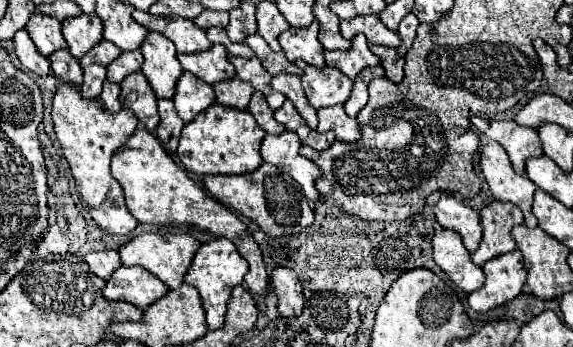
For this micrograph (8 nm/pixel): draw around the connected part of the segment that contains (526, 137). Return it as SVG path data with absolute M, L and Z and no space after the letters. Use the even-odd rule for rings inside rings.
M482 119L476 121L480 133L486 133L490 141L500 143L518 175L524 173L524 163L530 157L542 155L542 143L538 131L532 127L522 127L516 121L496 121L496 119Z

